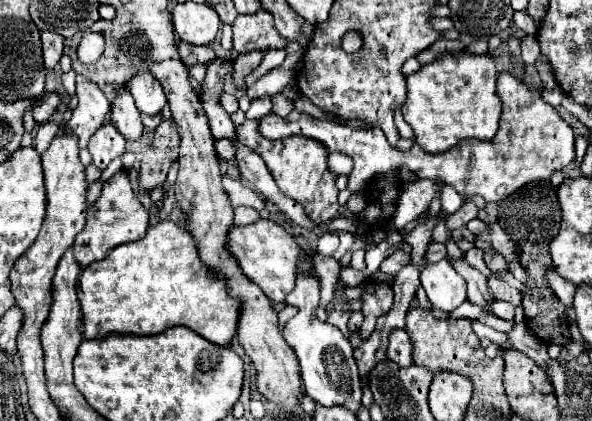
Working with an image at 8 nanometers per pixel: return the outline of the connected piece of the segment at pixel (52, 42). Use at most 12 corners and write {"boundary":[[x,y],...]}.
{"boundary":[[42,32],[44,68],[52,70],[62,56],[64,38]]}

